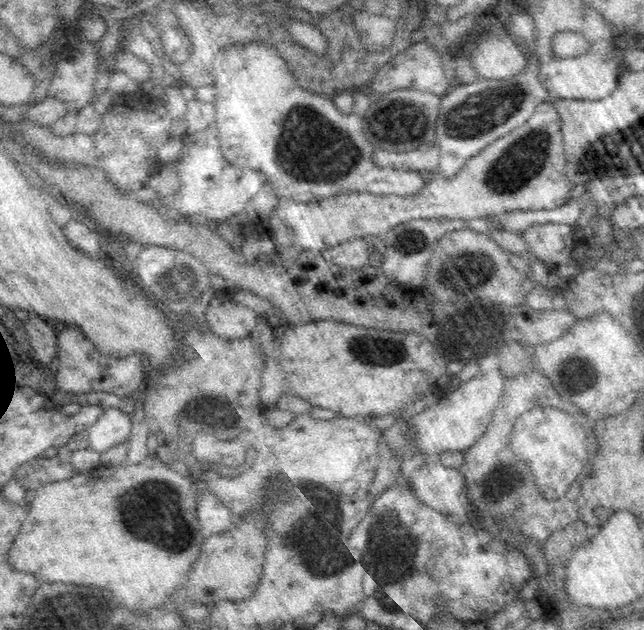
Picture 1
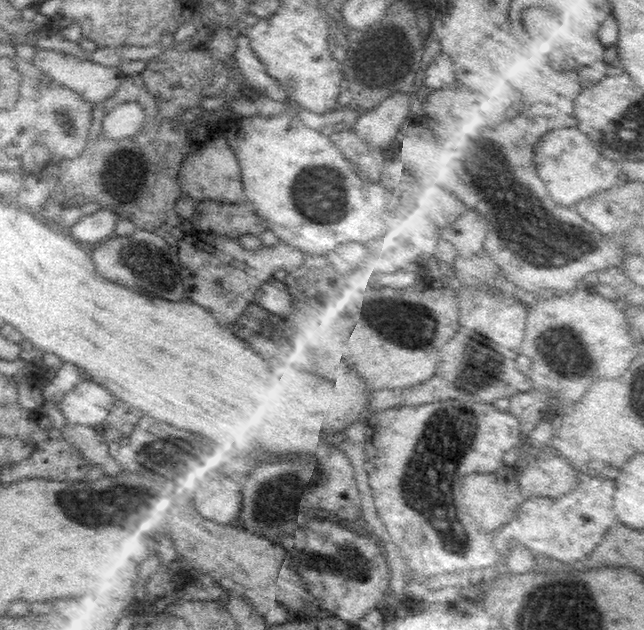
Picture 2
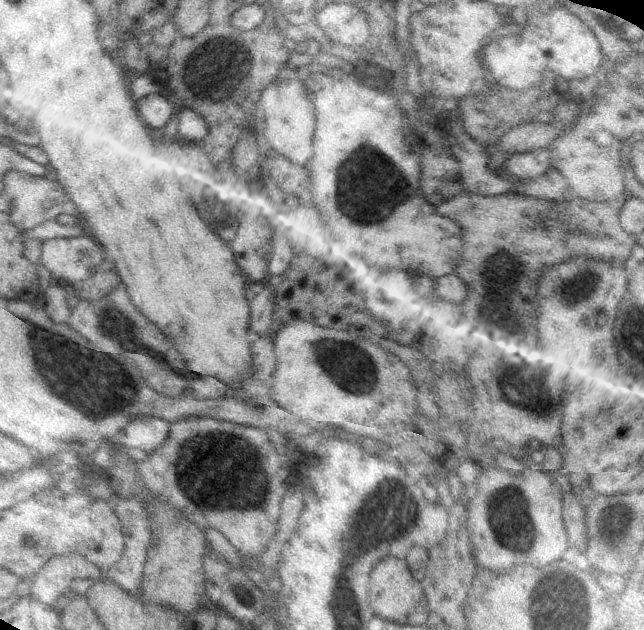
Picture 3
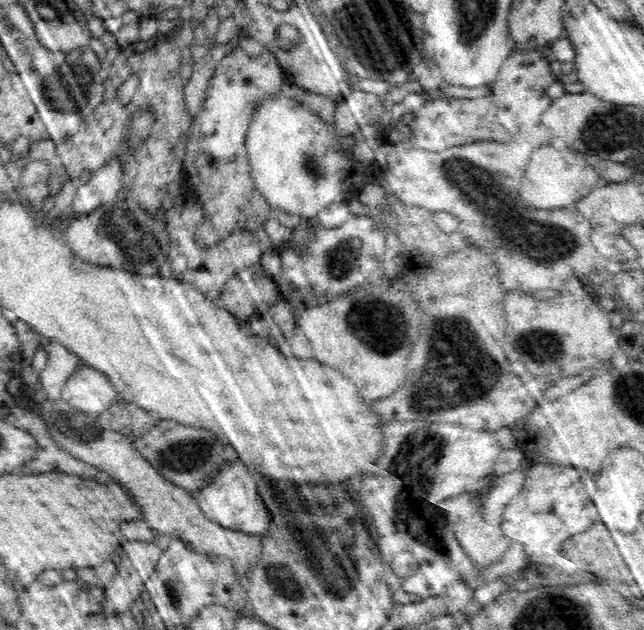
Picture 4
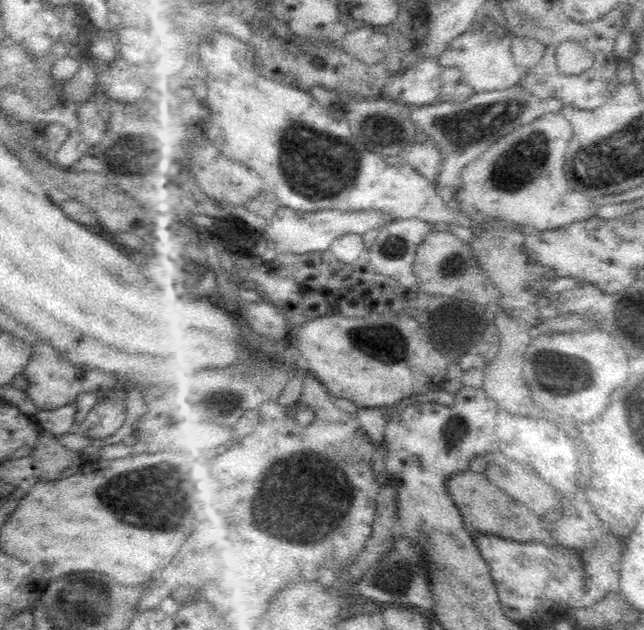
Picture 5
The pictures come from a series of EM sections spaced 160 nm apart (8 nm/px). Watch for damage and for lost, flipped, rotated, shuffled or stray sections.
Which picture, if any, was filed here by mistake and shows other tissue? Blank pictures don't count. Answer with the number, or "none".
none

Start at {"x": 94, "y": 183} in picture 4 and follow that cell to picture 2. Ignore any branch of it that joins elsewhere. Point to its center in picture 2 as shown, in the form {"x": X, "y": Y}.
{"x": 94, "y": 229}

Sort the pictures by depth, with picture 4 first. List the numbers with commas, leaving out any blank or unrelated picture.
4, 2, 3, 5, 1

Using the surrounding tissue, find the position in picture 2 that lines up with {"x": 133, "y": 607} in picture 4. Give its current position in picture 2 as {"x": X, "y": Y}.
{"x": 119, "y": 608}

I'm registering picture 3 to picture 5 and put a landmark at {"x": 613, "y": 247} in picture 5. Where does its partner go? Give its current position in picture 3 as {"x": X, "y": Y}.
{"x": 607, "y": 441}

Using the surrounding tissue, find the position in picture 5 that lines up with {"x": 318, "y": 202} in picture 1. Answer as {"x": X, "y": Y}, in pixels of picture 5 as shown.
{"x": 316, "y": 211}

